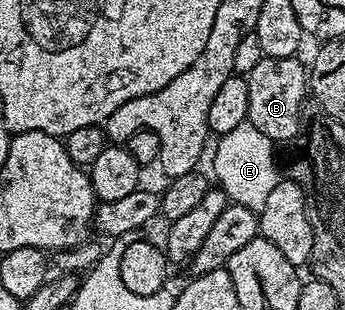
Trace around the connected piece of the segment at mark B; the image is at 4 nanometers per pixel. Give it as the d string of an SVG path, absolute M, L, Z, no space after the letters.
M262 57L246 77L248 115L246 120L256 131L264 131L275 143L290 141L302 125L302 100L308 97L308 69L293 57Z

